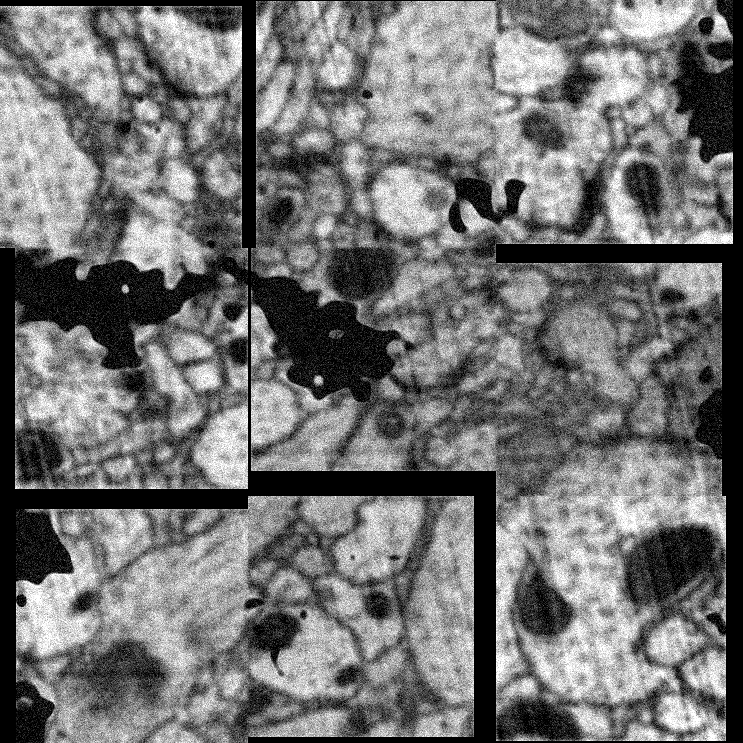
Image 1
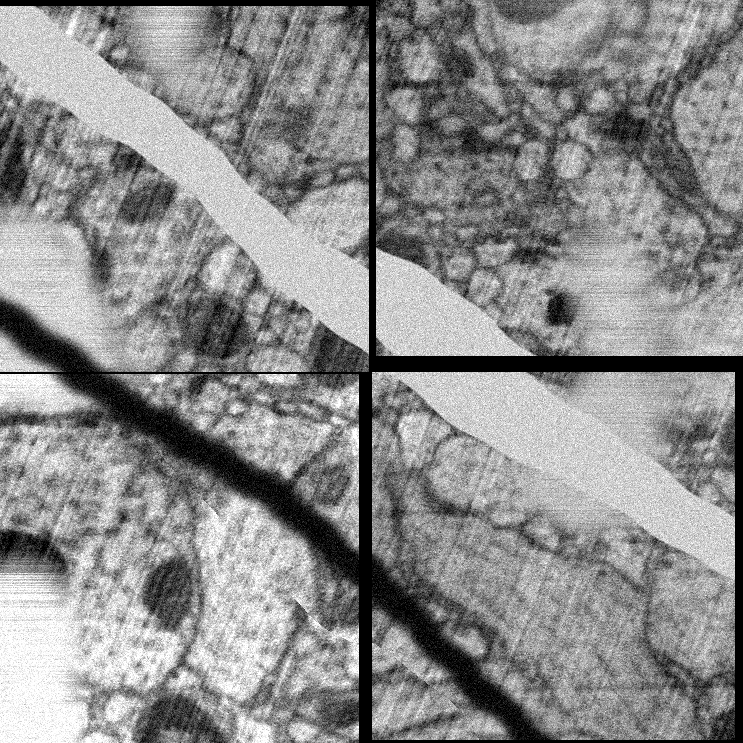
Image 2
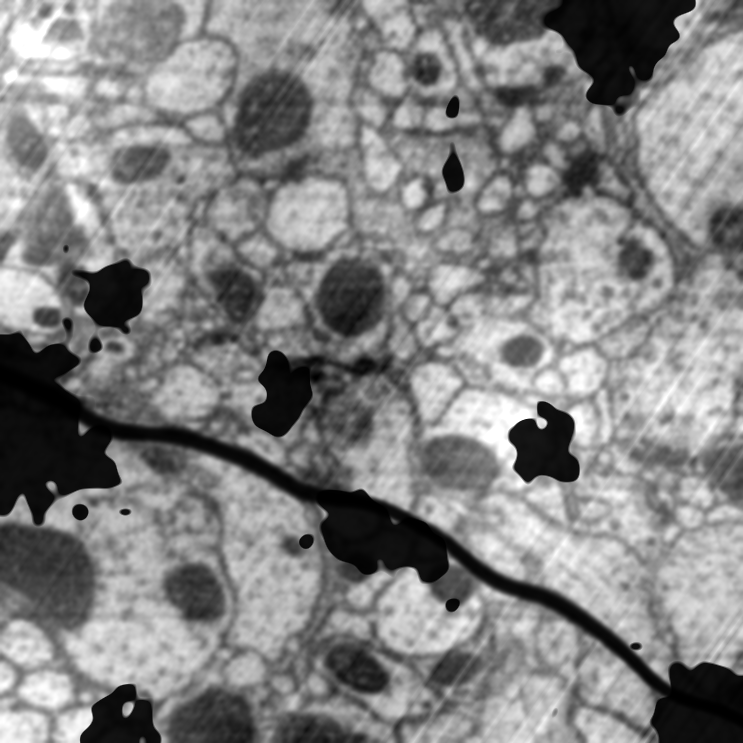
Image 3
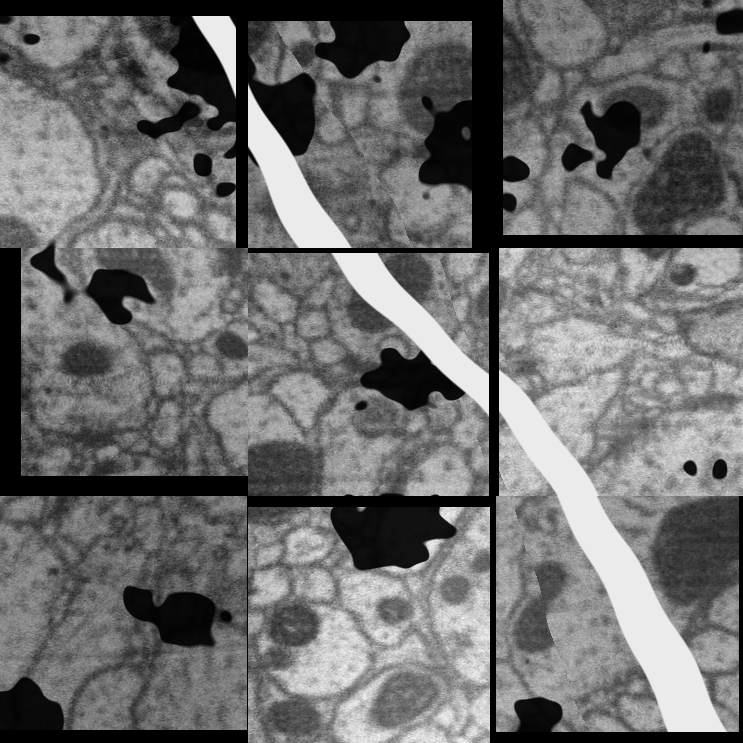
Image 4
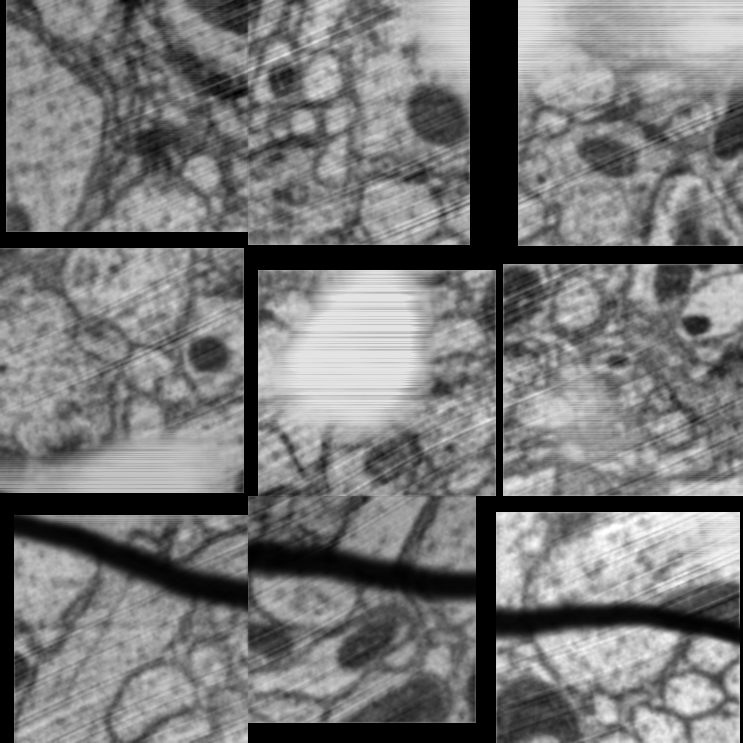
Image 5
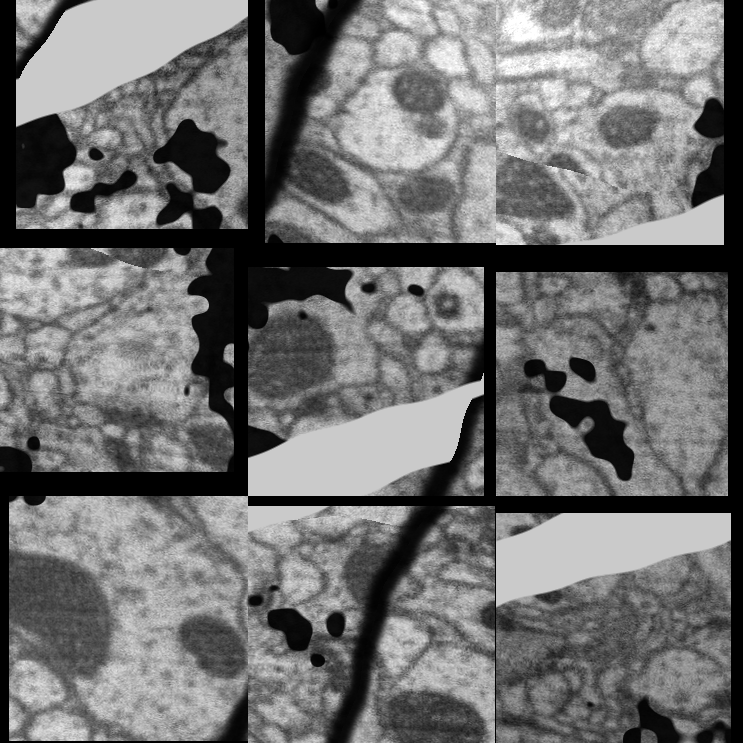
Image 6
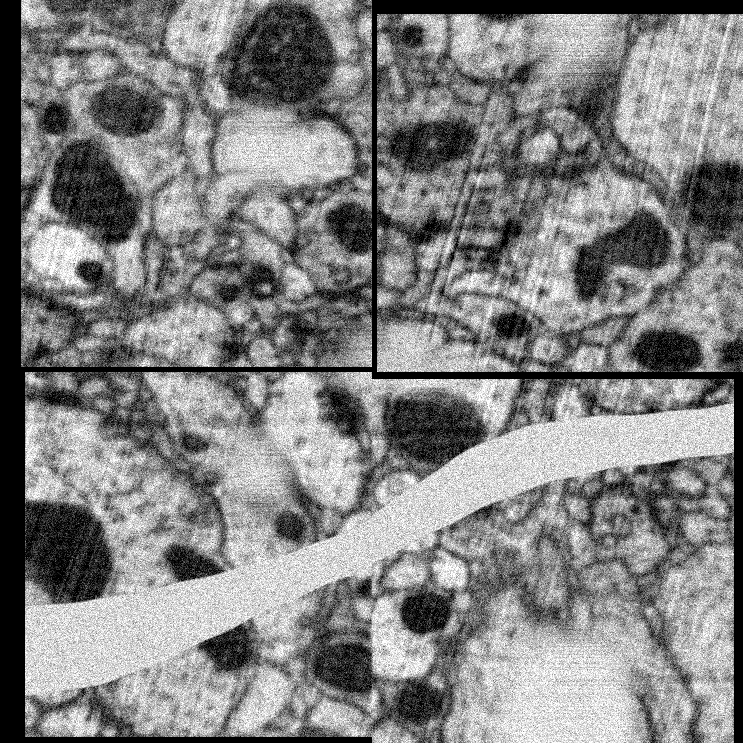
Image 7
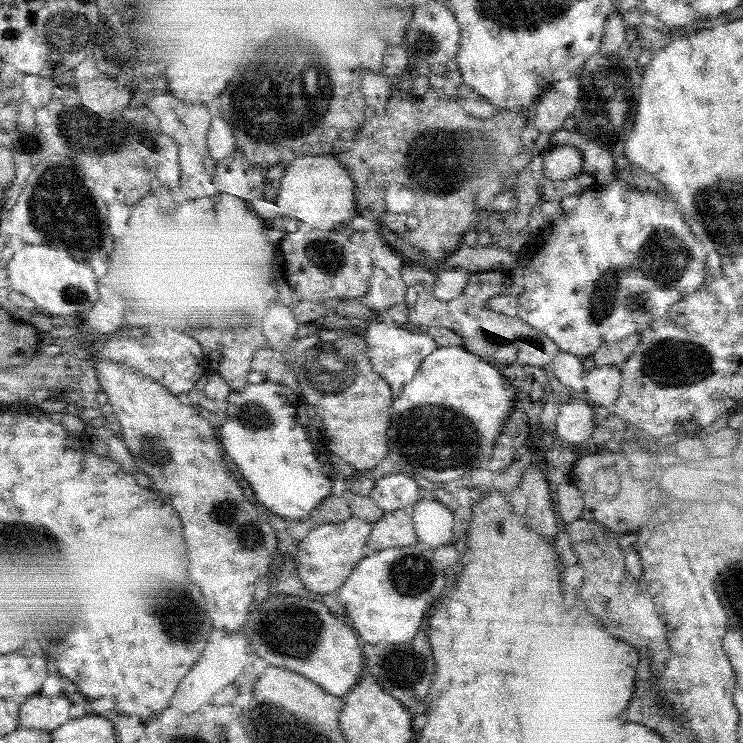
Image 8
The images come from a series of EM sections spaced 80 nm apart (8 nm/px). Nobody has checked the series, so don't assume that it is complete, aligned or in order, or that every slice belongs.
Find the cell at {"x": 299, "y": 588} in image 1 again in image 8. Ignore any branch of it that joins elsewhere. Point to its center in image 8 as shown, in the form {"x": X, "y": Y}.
{"x": 394, "y": 529}

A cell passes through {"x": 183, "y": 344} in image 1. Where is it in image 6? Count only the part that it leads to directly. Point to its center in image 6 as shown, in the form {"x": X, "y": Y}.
{"x": 45, "y": 344}

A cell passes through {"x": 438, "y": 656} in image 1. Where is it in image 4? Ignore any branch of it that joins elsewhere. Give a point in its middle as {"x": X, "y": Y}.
{"x": 475, "y": 601}

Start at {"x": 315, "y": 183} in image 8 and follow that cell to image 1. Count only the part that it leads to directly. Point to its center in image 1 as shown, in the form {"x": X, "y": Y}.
{"x": 410, "y": 204}

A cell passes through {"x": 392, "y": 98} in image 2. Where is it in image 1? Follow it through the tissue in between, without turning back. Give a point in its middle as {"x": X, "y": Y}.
{"x": 347, "y": 122}

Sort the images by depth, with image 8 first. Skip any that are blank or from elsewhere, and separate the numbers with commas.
8, 7, 4, 6, 3, 5, 2, 1

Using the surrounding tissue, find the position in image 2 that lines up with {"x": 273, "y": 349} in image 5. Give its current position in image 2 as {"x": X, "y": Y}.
{"x": 513, "y": 280}

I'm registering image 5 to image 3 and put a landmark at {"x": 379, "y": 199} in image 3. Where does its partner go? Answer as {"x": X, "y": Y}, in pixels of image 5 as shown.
{"x": 332, "y": 196}

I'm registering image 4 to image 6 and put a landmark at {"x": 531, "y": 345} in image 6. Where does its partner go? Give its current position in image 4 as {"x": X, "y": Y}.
{"x": 156, "y": 559}

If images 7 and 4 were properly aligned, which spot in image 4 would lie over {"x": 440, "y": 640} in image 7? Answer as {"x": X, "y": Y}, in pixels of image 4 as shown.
{"x": 280, "y": 650}

